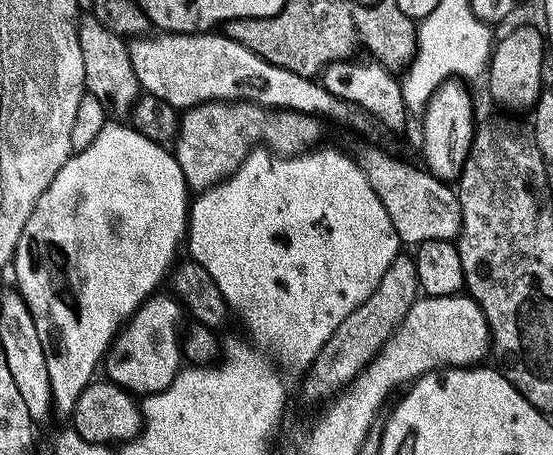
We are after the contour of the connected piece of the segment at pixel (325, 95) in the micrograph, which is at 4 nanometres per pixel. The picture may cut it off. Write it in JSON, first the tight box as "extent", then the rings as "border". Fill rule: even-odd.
{"extent":[130,34,375,132],"border":[[[225,34],[200,36],[163,35],[162,40],[138,38],[130,44],[132,66],[136,69],[139,89],[179,110],[189,110],[201,104],[236,104],[249,102],[267,110],[301,112],[315,118],[327,116],[340,124],[348,124],[358,132],[375,131],[374,119],[354,104],[336,98],[320,82],[300,78],[292,70],[280,70],[252,54],[240,42],[229,40]]]}

